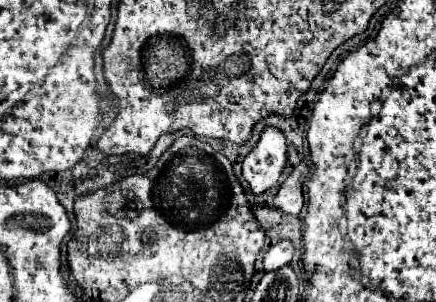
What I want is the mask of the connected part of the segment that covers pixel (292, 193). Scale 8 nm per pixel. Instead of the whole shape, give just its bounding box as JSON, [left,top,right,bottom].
[275,163,309,215]

